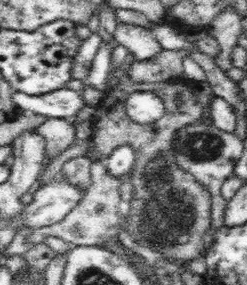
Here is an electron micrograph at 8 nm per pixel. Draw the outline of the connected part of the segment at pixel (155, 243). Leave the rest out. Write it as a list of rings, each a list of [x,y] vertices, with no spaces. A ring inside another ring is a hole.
[[[128,70],[121,76],[117,86],[112,90],[108,90],[103,99],[97,106],[97,110],[93,116],[92,124],[93,130],[91,132],[90,140],[96,145],[96,153],[102,161],[107,160],[116,148],[123,145],[129,145],[135,153],[135,164],[133,165],[132,179],[130,180],[132,187],[134,187],[134,196],[129,200],[130,210],[126,218],[123,218],[126,230],[131,234],[132,238],[136,240],[139,245],[148,247],[152,250],[159,251],[169,260],[191,262],[196,259],[205,257],[205,246],[203,236],[206,230],[212,226],[211,219],[211,195],[207,192],[204,186],[201,186],[195,177],[190,172],[185,172],[176,165],[174,151],[174,142],[176,139],[176,132],[180,131],[182,127],[191,125],[194,122],[201,120],[201,115],[204,110],[204,105],[197,102],[195,96],[195,89],[192,89],[182,83],[178,79],[170,79],[161,83],[141,83],[134,82]],[[135,92],[153,92],[156,93],[165,105],[165,118],[153,124],[146,124],[138,127],[136,123],[126,115],[126,106],[128,96]],[[180,95],[180,102],[174,100],[174,96]]]

